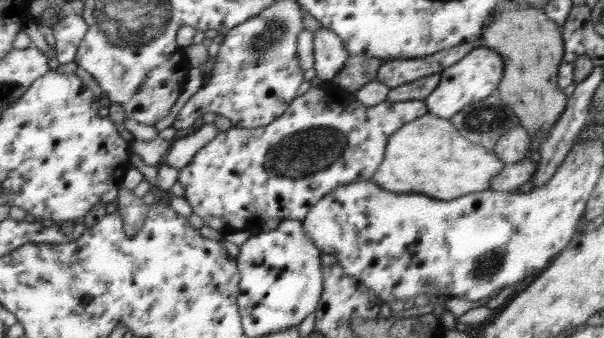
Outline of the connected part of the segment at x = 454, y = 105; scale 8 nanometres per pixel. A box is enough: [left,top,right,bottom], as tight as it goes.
[424,46,504,120]

